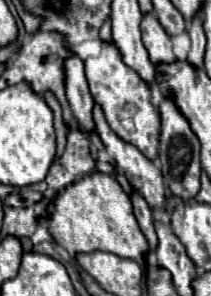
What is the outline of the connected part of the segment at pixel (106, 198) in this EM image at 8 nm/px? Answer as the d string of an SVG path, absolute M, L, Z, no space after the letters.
M93 171L81 177L79 181L71 183L55 199L53 213L41 219L41 225L49 229L55 243L61 245L71 257L101 249L101 251L115 253L119 257L127 257L139 263L143 269L147 269L147 253L149 253L147 239L141 233L139 223L133 215L129 195L121 189L121 185L113 175Z

